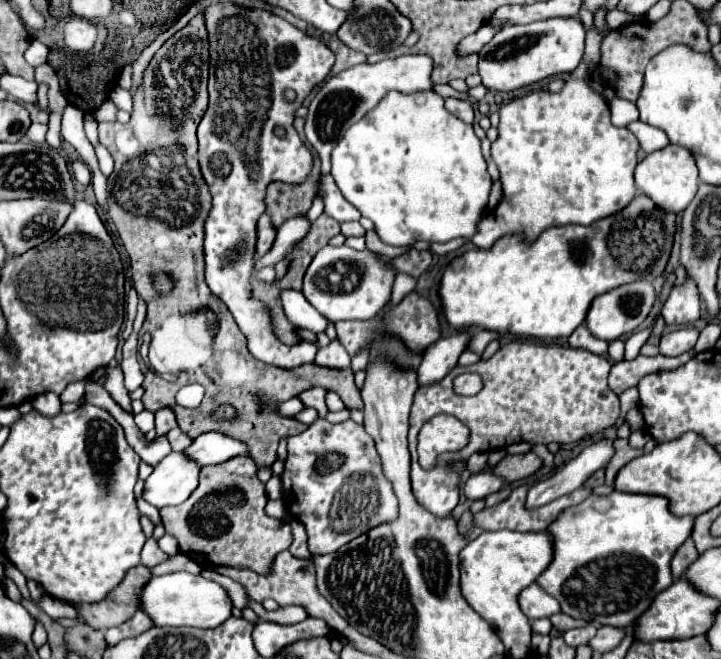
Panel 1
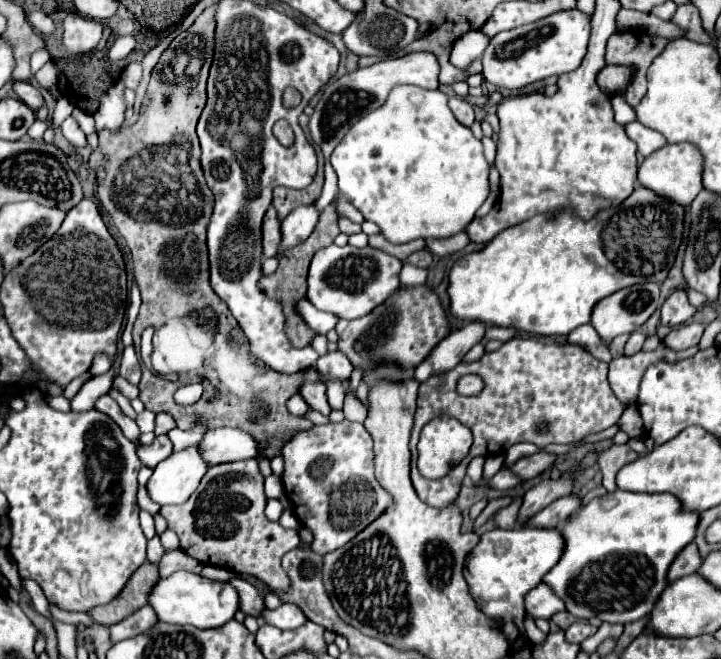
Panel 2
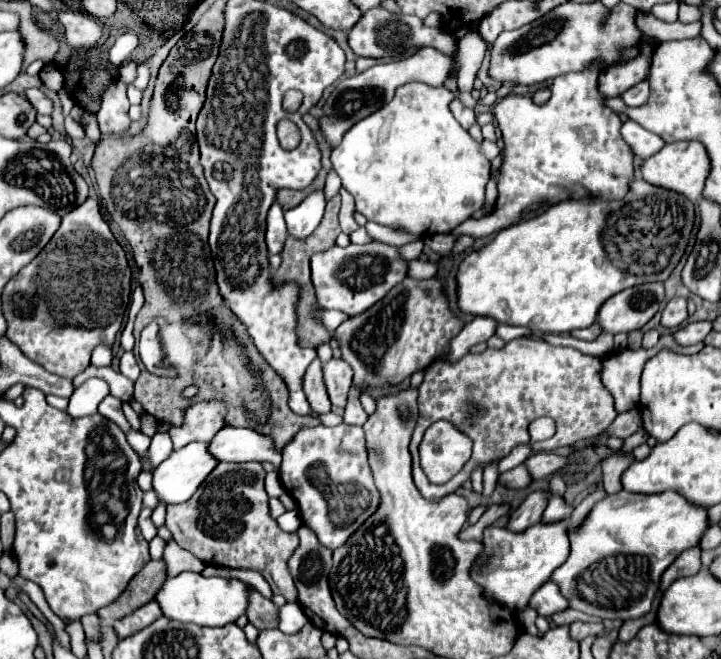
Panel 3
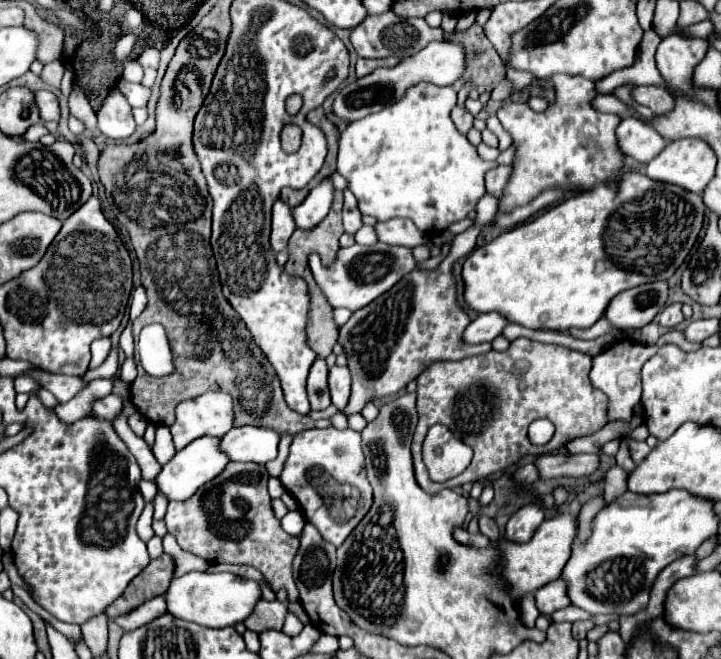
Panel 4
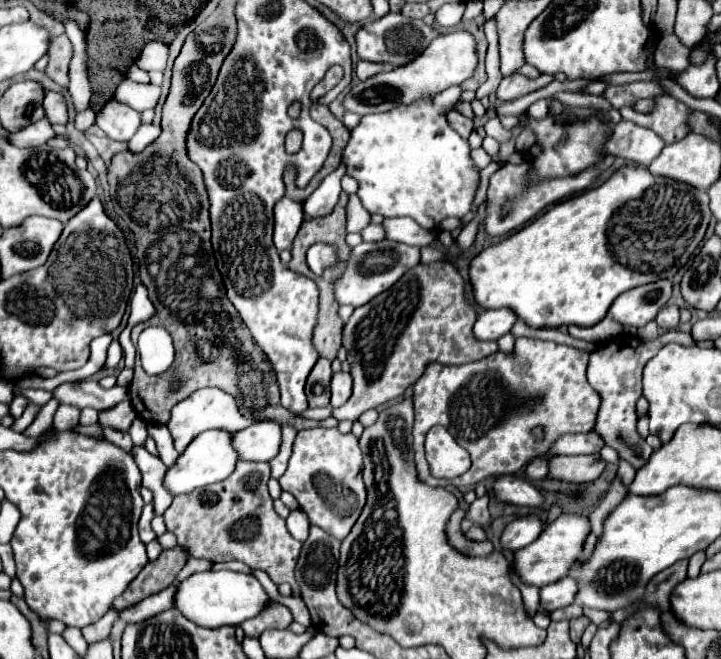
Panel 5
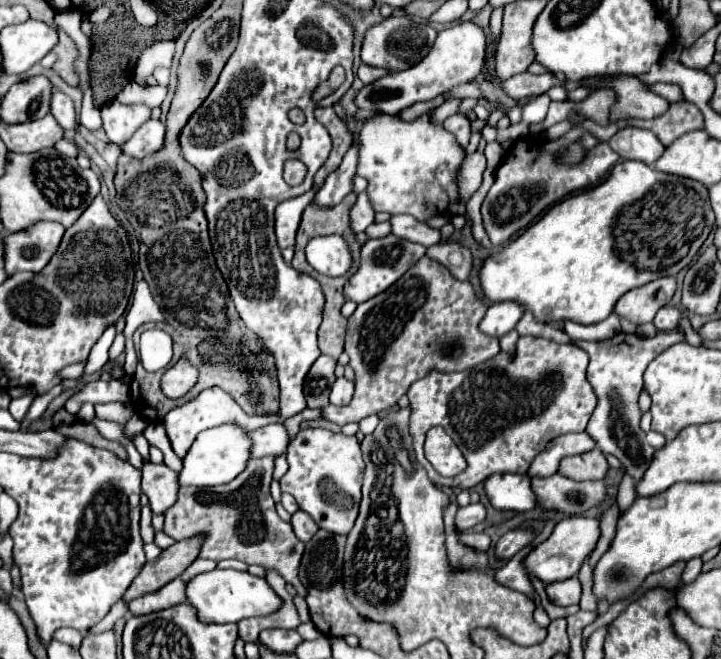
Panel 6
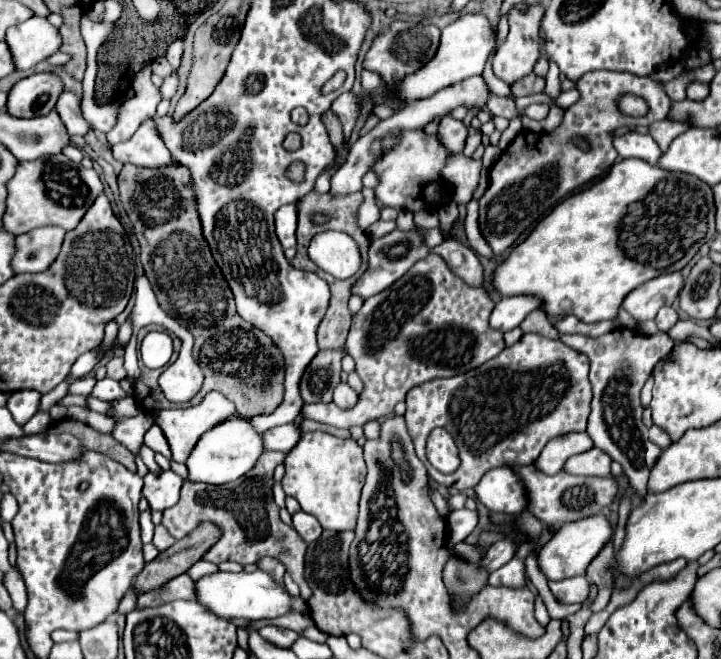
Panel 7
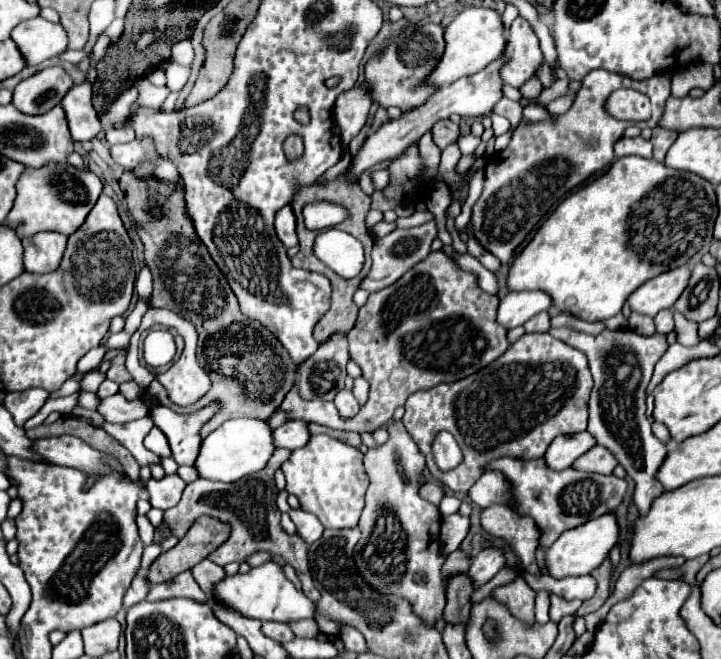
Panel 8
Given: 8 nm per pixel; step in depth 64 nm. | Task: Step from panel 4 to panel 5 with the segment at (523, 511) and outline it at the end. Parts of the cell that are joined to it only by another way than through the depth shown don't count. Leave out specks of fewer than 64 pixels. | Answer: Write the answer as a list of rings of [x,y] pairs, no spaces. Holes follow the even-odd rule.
[[[536,514],[520,516],[510,522],[502,534],[502,546],[510,552],[516,552],[528,544],[532,544],[542,530],[542,520]]]

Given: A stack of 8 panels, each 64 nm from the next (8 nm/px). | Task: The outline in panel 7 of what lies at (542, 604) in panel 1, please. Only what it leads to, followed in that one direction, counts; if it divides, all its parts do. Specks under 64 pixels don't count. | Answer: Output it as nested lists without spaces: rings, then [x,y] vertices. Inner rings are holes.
[[[574,576],[558,582],[548,582],[552,594],[562,604],[576,604],[584,602],[588,596],[588,580],[584,576]]]

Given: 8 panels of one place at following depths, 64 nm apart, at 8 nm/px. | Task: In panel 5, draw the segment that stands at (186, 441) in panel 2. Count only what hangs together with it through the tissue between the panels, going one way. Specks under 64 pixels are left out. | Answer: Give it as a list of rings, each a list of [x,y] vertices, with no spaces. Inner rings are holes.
[[[202,388],[202,390],[196,390],[190,398],[182,400],[182,402],[178,402],[174,406],[172,418],[168,422],[168,430],[170,430],[172,438],[174,438],[174,448],[178,452],[184,452],[184,448],[198,434],[202,434],[206,430],[224,430],[224,432],[234,433],[247,428],[252,423],[255,422],[240,414],[235,398],[232,398],[230,394],[226,394],[220,388]]]

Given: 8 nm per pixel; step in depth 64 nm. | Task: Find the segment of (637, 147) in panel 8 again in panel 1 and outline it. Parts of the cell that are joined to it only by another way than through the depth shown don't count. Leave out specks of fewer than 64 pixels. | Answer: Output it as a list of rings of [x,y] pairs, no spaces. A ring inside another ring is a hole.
[[[640,120],[628,124],[628,130],[638,138],[640,148],[642,148],[646,154],[650,154],[650,152],[654,152],[654,150],[660,150],[660,148],[666,148],[666,146],[670,144],[668,136],[666,136],[660,128],[650,126],[650,124],[646,124],[646,122],[640,122]]]

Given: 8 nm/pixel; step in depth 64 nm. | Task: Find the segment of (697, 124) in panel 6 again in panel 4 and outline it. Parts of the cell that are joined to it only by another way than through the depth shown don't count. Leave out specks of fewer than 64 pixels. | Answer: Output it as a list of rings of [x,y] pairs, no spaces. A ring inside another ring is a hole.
[[[634,86],[634,90],[630,94],[632,94],[632,100],[636,104],[650,108],[652,114],[672,110],[672,98],[668,96],[668,92],[664,88],[658,88],[658,86]]]

